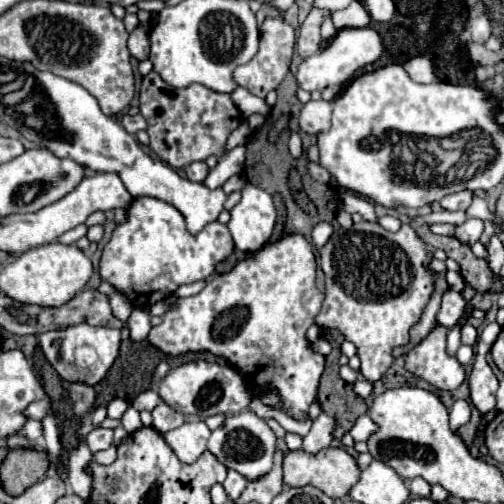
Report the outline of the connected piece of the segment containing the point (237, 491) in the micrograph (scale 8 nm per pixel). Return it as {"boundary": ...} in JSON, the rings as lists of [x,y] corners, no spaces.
{"boundary":[[[228,470],[228,476],[226,476],[226,480],[222,482],[222,486],[224,486],[228,498],[230,498],[230,500],[236,500],[236,498],[244,492],[244,488],[246,488],[246,480],[244,480],[244,476],[240,476],[238,472]]]}

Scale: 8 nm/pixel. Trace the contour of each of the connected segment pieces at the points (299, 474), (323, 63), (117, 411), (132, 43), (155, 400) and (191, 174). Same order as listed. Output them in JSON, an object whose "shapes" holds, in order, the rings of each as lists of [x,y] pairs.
{"shapes":[[[[324,448],[316,454],[308,454],[304,450],[288,452],[284,456],[284,482],[288,486],[316,486],[326,492],[330,498],[346,498],[352,484],[360,478],[360,468],[356,458],[352,458],[344,448]]],[[[366,26],[366,28],[342,28],[336,32],[334,38],[328,40],[328,44],[314,56],[306,58],[298,72],[296,72],[296,80],[298,86],[312,92],[312,90],[324,90],[330,84],[346,84],[354,72],[366,64],[372,64],[374,60],[378,60],[378,56],[382,54],[382,38],[380,34]]],[[[116,398],[116,400],[112,400],[110,404],[108,404],[108,416],[110,418],[120,418],[124,412],[126,412],[126,408],[128,408],[128,404],[124,402],[124,400],[120,400],[120,398]]],[[[138,26],[136,30],[130,32],[128,50],[136,60],[146,60],[148,58],[148,30],[144,26]]],[[[146,390],[146,392],[142,392],[134,402],[132,402],[132,406],[136,408],[136,410],[154,410],[156,406],[160,404],[160,396],[156,396],[156,390]]],[[[194,162],[186,168],[186,176],[192,180],[192,182],[202,182],[208,174],[208,164],[206,162]]]]}

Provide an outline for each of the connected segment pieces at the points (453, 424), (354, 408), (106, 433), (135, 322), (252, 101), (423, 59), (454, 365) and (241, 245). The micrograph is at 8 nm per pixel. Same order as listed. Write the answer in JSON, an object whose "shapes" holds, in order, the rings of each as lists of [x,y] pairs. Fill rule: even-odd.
{"shapes":[[[[456,400],[450,410],[450,428],[456,432],[470,420],[470,404],[464,400]]],[[[322,328],[322,338],[326,338],[332,344],[332,352],[326,356],[326,368],[320,378],[316,402],[330,418],[334,418],[336,428],[334,428],[332,436],[336,440],[340,440],[344,436],[344,432],[348,432],[348,428],[352,428],[352,420],[356,420],[356,416],[362,416],[366,412],[366,404],[362,398],[358,398],[352,392],[352,386],[346,384],[338,376],[340,344],[342,344],[344,336],[338,330]],[[328,364],[330,364],[330,374],[328,374]]],[[[96,428],[96,430],[92,430],[92,432],[88,434],[86,444],[88,444],[88,448],[90,448],[92,452],[106,450],[106,448],[110,448],[110,446],[114,444],[114,442],[112,442],[112,436],[114,436],[114,432],[112,432],[112,430],[106,430],[106,428]]],[[[138,308],[132,312],[132,316],[130,316],[130,320],[126,324],[130,328],[130,338],[136,340],[136,342],[142,342],[148,336],[150,328],[152,328],[150,326],[150,316],[146,312],[138,310]]],[[[242,86],[232,92],[232,100],[234,100],[234,104],[240,108],[240,112],[242,112],[244,118],[248,118],[248,116],[252,116],[252,114],[260,114],[260,116],[266,118],[266,116],[270,114],[270,106],[266,104],[266,100],[254,96],[252,92],[248,92],[248,90],[242,88]]],[[[416,56],[416,58],[410,58],[410,60],[404,62],[402,66],[404,66],[404,70],[408,72],[408,76],[410,76],[414,82],[420,82],[420,84],[436,82],[434,66],[432,66],[432,60],[430,60],[428,56]]],[[[436,324],[430,334],[406,352],[406,370],[426,380],[436,390],[456,390],[464,378],[464,366],[446,350],[448,328]]],[[[246,184],[242,200],[232,208],[228,230],[234,244],[242,252],[260,250],[270,238],[276,224],[276,208],[272,196],[256,184]]]]}

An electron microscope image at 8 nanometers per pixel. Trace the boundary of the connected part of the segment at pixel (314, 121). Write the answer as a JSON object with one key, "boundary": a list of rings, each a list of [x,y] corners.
{"boundary":[[[310,100],[302,106],[300,112],[300,130],[308,134],[326,132],[330,128],[332,104],[326,100]]]}

